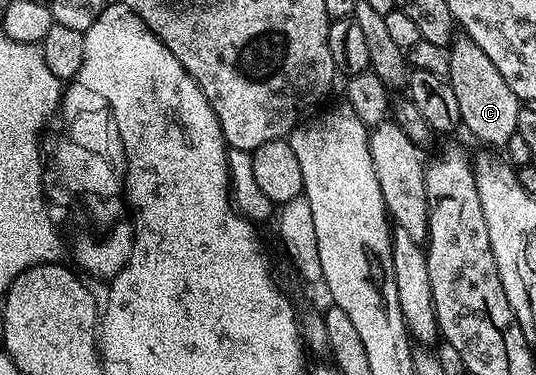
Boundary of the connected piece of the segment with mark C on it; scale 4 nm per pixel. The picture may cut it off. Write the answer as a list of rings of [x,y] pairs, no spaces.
[[[465,37],[457,39],[449,44],[447,63],[452,93],[456,93],[460,105],[461,126],[467,127],[487,148],[505,148],[508,137],[518,133],[519,97],[512,93],[508,81],[500,77],[500,69],[488,61],[488,53],[480,45]]]

